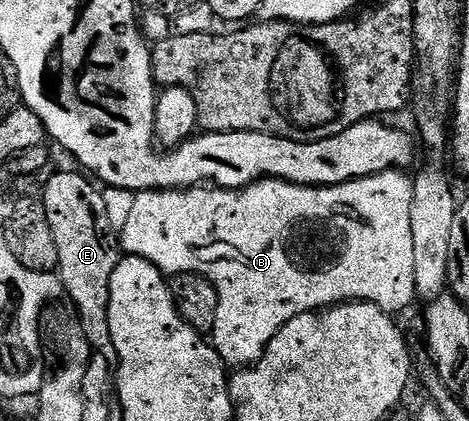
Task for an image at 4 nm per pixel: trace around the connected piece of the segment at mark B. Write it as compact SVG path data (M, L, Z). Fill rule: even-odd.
M392 170L390 172L382 172L376 176L366 176L360 180L350 180L344 184L332 184L330 186L308 186L306 184L297 184L292 186L287 180L272 180L270 178L264 178L257 180L255 183L250 184L247 188L217 188L211 186L196 186L186 190L168 190L165 192L136 192L135 201L133 202L133 211L129 218L128 224L121 229L118 233L120 245L127 246L132 244L132 248L129 248L130 255L140 256L145 258L149 262L153 262L153 266L160 268L163 273L170 274L171 276L180 276L186 272L196 272L201 274L209 282L213 282L213 286L217 290L217 298L219 299L219 305L217 306L217 322L215 323L214 332L210 333L210 343L215 345L217 354L222 358L224 364L228 369L238 370L250 365L256 364L263 357L263 352L269 346L269 342L274 336L279 333L281 329L289 322L293 322L293 318L297 318L301 314L306 312L317 312L324 308L334 308L336 304L349 304L352 302L358 302L360 304L372 304L381 309L382 312L388 314L396 314L395 312L403 312L411 303L416 303L417 297L415 295L415 279L413 278L413 225L409 223L409 206L413 206L413 190L411 189L413 180L410 175L404 174L399 170Z

